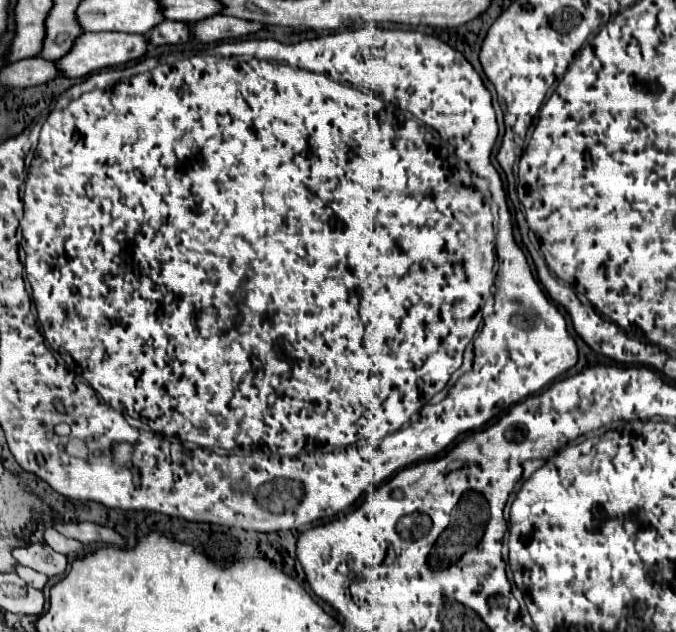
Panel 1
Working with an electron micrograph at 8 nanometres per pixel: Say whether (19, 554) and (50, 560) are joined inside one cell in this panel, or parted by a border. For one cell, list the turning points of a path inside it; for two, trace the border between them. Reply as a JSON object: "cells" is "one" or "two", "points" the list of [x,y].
{"cells":"one","points":[[34,561]]}

